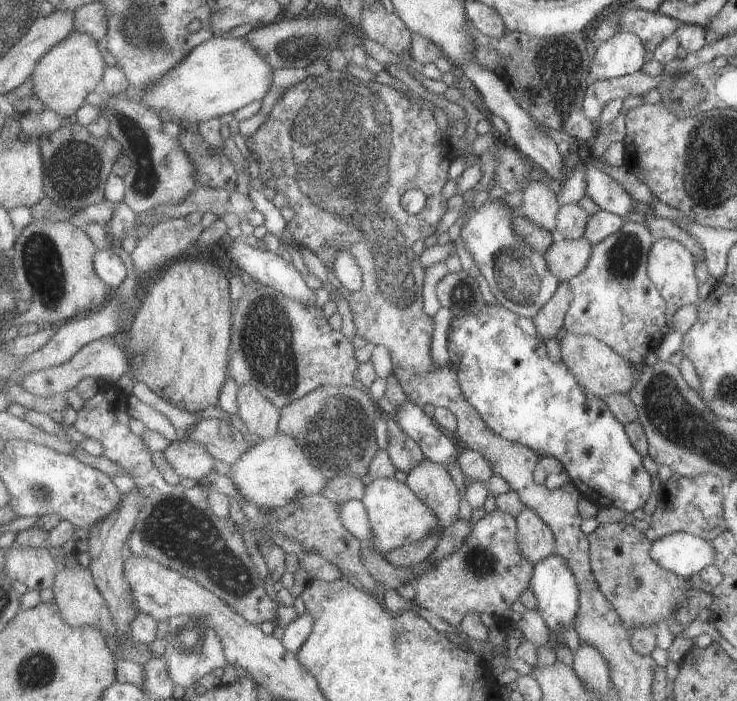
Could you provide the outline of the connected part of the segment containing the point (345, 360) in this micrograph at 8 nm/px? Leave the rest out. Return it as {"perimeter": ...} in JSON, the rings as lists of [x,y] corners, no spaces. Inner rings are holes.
{"perimeter":[[[243,274],[245,294],[234,304],[235,324],[233,324],[229,375],[239,388],[249,386],[250,382],[269,397],[281,409],[293,404],[312,390],[323,385],[345,386],[356,383],[354,374],[358,362],[354,358],[354,349],[351,341],[341,332],[331,330],[329,318],[317,306],[309,306],[307,302],[295,302],[295,298],[282,295],[281,292],[255,280],[251,275]]]}

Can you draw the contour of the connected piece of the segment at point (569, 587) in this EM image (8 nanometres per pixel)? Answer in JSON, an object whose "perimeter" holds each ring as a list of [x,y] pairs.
{"perimeter":[[[553,553],[534,564],[527,589],[535,595],[535,610],[539,612],[543,622],[545,622],[553,642],[555,642],[554,639],[556,639],[558,633],[563,638],[568,627],[572,626],[578,608],[577,582],[573,578],[571,570],[567,568],[567,564],[563,562],[563,558],[559,558],[557,554]]]}

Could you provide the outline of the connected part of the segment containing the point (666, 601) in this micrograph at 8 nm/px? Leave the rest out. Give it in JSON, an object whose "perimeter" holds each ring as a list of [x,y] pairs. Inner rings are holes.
{"perimeter":[[[599,523],[593,532],[586,535],[588,540],[588,553],[590,569],[600,593],[615,610],[621,624],[625,626],[628,634],[639,624],[651,624],[656,627],[657,622],[666,620],[672,622],[672,617],[677,612],[677,606],[683,604],[687,592],[687,579],[677,576],[659,568],[649,556],[649,541],[642,531],[626,523]]]}

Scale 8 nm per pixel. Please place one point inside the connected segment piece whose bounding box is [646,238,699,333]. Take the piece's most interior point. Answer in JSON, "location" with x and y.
{"location":[670,265]}

